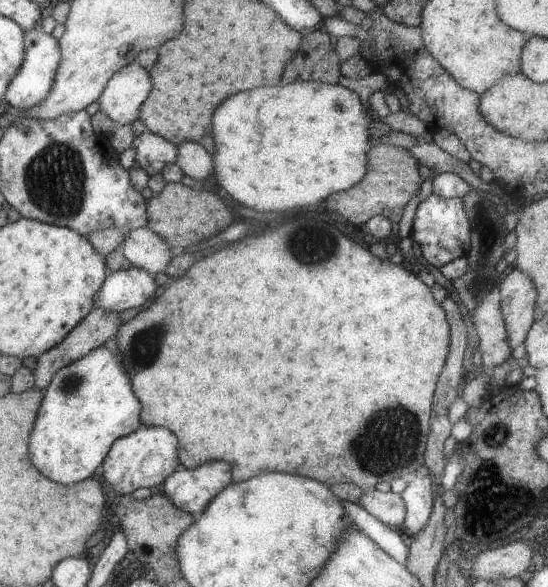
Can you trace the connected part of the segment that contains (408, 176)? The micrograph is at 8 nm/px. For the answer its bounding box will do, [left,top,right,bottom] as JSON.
[325,144,423,225]

